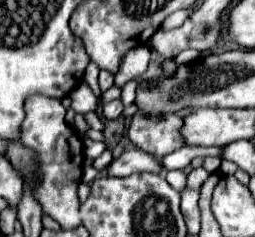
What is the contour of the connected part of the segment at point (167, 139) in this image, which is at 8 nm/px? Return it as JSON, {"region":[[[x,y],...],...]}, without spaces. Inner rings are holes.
{"region":[[[142,114],[132,116],[132,124],[128,128],[127,137],[136,148],[142,148],[146,152],[154,152],[158,158],[182,148],[182,138],[178,134],[182,126],[182,118],[178,116],[166,116],[164,120],[148,120]]]}

